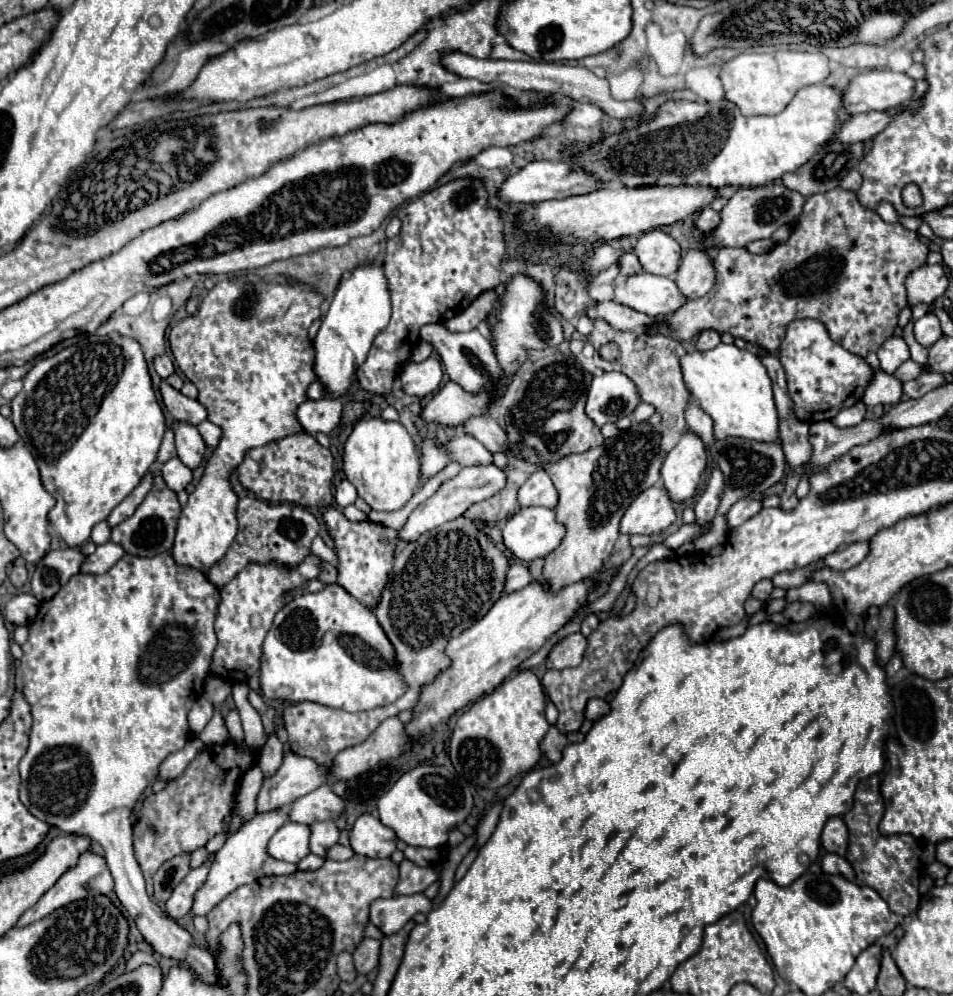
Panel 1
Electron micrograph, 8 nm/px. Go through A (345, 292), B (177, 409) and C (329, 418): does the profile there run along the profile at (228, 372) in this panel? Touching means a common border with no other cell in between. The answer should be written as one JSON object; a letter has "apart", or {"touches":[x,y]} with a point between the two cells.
{"A":{"touches":[314,360]},"B":{"touches":[203,406]},"C":{"touches":[297,417]}}

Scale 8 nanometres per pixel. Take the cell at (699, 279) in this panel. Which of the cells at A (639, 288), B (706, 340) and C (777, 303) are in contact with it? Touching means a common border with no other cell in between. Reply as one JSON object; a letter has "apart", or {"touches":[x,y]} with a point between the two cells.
{"A":{"touches":[679,289]},"B":"apart","C":{"touches":[711,287]}}

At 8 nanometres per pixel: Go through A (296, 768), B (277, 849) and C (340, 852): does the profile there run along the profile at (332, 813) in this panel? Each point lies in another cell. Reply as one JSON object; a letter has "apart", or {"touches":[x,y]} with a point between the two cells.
{"A":{"touches":[307,793]},"B":{"touches":[299,822]},"C":"apart"}

